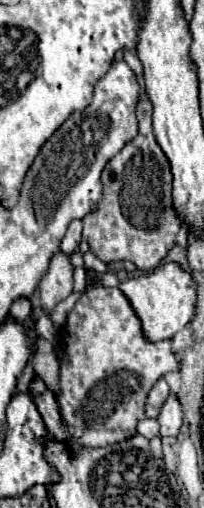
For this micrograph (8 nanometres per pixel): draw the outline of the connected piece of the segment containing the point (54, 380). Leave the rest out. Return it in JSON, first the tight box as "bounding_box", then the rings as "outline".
{"bounding_box":[33,337,61,397],"outline":[[[39,337],[37,351],[33,355],[33,367],[35,367],[35,373],[45,381],[45,385],[49,387],[49,391],[53,391],[59,397],[61,395],[59,361],[57,361],[57,353],[55,353],[51,341]]]}

